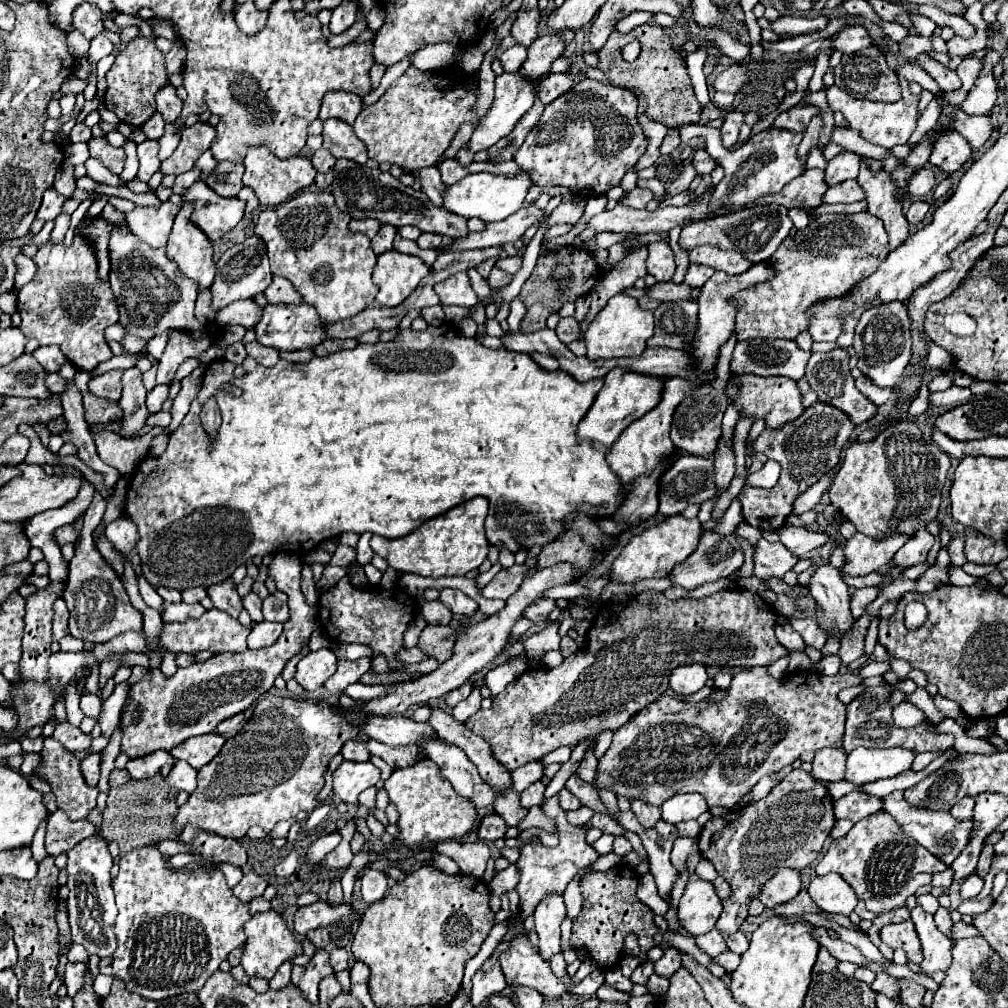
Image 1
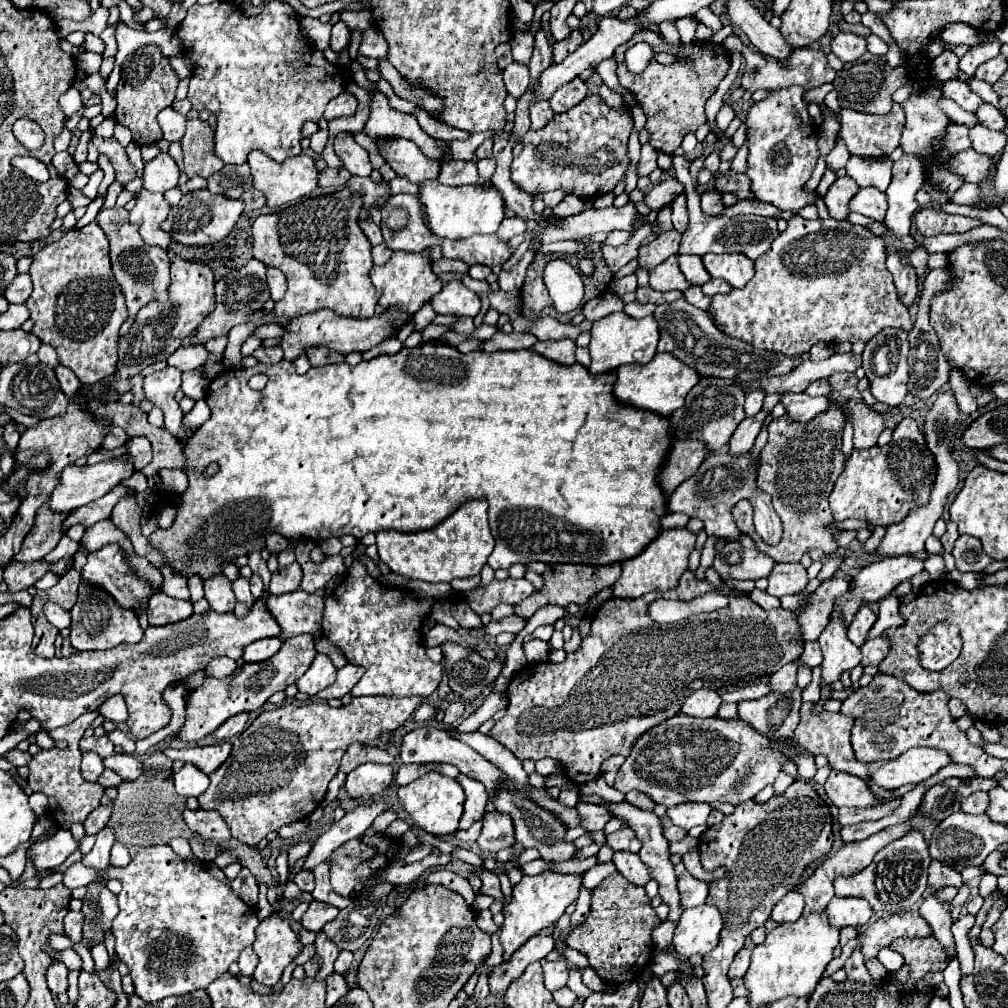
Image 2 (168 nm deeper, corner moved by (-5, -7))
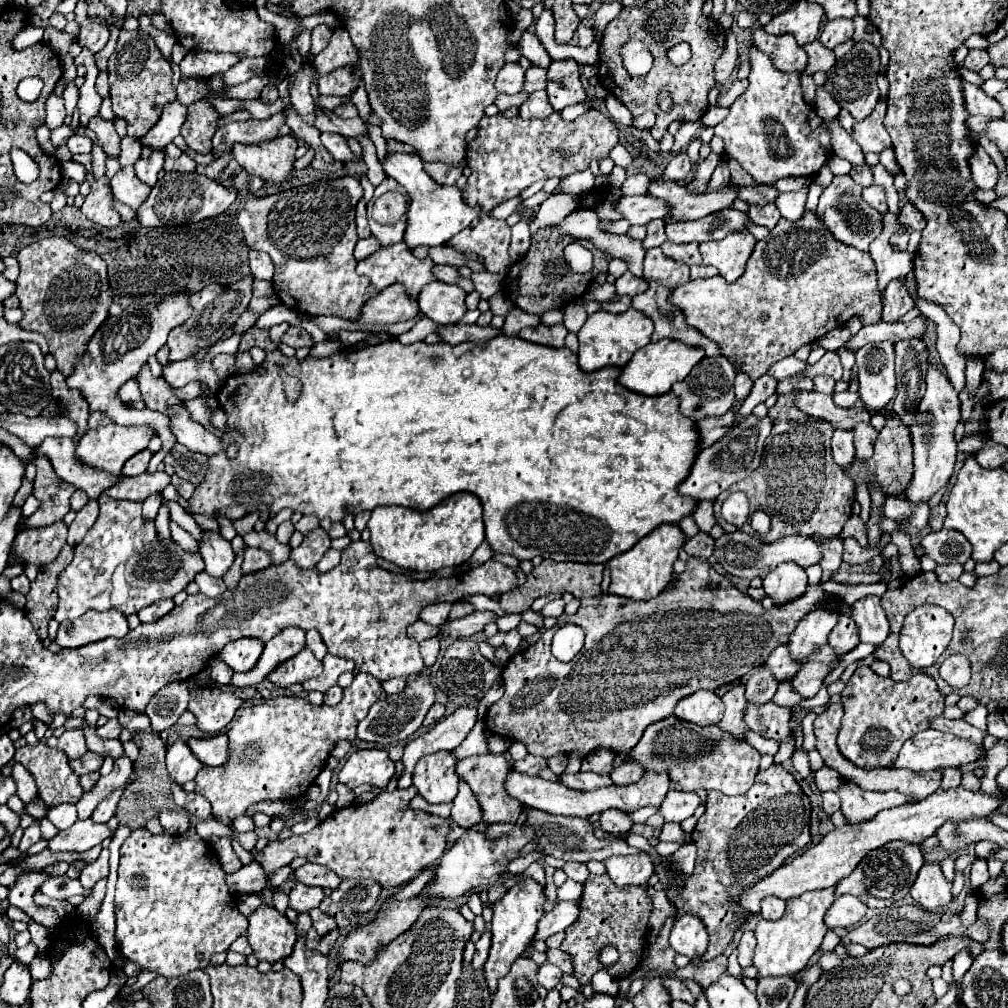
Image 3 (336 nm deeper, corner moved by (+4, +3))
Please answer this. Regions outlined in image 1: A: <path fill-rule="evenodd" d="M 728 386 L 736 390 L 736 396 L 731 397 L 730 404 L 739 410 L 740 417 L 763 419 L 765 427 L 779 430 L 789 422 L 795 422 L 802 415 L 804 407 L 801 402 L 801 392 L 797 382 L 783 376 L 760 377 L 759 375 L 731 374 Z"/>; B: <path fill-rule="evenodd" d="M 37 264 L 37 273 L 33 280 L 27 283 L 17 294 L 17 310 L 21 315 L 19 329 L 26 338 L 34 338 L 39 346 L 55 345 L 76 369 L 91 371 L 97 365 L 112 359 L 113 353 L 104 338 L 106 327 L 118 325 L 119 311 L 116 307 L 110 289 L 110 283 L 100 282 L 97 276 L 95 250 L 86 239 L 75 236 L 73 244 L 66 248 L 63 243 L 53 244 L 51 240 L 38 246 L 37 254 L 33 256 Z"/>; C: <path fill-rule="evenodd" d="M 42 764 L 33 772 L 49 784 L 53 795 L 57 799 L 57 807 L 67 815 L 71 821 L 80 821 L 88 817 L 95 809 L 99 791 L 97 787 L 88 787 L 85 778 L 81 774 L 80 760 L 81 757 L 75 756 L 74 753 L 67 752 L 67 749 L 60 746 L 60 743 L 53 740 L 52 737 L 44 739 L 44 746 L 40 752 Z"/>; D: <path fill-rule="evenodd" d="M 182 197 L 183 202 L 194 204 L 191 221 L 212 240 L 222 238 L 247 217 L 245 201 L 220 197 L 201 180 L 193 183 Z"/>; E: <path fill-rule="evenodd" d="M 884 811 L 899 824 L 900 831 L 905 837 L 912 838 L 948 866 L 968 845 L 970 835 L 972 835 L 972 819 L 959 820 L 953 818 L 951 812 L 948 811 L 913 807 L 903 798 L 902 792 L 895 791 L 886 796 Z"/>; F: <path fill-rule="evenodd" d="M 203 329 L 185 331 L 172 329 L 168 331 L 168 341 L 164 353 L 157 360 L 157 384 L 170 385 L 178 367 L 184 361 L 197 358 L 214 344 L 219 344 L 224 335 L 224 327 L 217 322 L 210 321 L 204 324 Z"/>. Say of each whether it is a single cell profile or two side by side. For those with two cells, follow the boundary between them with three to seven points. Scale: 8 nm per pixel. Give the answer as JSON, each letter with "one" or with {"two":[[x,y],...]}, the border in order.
{"A":"one","B":"one","C":"one","D":"one","E":"one","F":"one"}

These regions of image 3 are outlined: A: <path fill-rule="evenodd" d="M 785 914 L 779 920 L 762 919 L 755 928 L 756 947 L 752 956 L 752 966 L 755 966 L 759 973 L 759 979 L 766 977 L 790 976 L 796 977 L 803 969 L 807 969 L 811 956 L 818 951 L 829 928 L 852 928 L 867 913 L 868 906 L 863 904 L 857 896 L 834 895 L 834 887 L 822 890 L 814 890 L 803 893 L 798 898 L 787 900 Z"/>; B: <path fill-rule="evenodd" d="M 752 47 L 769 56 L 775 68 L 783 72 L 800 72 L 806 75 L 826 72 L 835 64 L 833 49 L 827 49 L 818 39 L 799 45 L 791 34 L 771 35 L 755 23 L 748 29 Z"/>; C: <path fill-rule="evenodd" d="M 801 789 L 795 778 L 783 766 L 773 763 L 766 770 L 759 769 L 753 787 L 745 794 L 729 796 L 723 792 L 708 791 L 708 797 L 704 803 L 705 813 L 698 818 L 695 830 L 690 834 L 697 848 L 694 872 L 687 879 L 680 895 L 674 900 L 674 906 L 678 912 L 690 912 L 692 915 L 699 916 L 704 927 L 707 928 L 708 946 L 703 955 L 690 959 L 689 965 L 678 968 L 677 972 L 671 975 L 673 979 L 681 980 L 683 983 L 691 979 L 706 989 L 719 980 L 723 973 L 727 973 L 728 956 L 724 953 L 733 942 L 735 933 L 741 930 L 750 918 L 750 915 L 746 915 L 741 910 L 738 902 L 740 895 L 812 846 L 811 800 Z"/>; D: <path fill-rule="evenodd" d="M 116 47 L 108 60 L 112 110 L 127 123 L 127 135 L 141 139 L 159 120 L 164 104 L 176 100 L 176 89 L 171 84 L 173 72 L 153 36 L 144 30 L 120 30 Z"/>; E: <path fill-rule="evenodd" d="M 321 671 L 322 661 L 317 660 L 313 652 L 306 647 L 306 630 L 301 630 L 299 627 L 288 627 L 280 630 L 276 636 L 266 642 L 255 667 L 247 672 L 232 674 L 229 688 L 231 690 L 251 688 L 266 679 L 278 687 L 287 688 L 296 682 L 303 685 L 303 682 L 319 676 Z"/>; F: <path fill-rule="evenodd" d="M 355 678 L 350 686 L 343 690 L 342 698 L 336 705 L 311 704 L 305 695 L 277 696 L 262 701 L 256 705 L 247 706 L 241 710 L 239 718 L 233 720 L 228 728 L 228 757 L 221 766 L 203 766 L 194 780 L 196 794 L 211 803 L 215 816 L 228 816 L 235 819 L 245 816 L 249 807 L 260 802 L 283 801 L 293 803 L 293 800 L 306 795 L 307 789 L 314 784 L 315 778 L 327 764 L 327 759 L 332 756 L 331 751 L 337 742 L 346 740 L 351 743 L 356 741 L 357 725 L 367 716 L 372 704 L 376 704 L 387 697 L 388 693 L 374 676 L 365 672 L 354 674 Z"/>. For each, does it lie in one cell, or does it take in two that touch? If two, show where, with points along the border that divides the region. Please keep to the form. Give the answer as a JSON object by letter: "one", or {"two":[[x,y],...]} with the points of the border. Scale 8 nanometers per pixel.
{"A":{"two":[[835,895],[823,916],[824,924],[828,928]]},"B":{"two":[[802,45],[802,49],[807,56],[802,72]]},"C":{"two":[[723,954],[720,953],[702,964],[690,963]]},"D":"one","E":{"two":[[306,647],[289,657],[285,662],[279,663],[270,672],[268,678]]},"F":"one"}

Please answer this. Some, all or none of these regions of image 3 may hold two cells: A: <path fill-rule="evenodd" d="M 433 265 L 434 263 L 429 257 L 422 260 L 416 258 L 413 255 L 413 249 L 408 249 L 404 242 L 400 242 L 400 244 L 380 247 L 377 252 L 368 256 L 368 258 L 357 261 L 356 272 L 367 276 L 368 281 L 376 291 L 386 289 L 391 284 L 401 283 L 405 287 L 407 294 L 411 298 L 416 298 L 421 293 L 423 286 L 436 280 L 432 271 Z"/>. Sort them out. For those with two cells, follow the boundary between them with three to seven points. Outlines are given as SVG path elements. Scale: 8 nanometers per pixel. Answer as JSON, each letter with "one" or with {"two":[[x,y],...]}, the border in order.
{"A":"one"}

